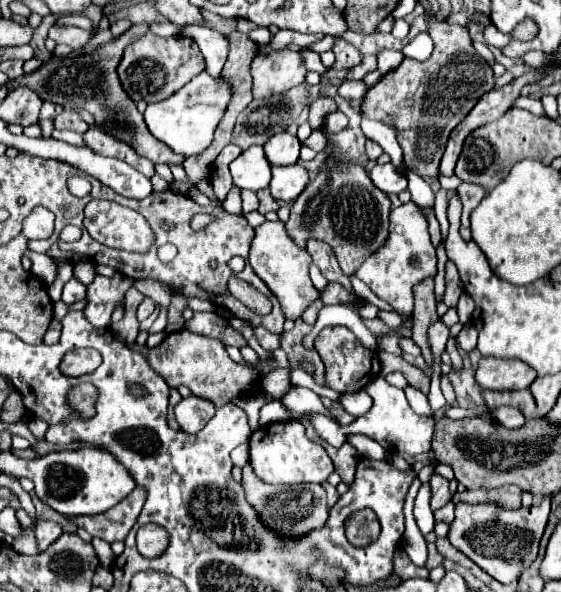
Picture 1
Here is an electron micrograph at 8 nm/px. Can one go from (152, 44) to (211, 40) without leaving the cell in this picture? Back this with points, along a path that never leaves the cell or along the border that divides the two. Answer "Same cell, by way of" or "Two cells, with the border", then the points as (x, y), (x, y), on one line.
Two cells, with the border (180, 34), (181, 36), (193, 39), (198, 44), (205, 59), (205, 70)

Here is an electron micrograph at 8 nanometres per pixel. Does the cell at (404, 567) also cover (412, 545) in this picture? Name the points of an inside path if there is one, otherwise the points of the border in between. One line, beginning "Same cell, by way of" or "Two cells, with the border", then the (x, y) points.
Two cells, with the border (400, 547), (403, 549), (403, 551), (405, 551), (405, 553), (407, 553), (409, 559), (413, 562), (414, 565), (418, 567), (426, 567)

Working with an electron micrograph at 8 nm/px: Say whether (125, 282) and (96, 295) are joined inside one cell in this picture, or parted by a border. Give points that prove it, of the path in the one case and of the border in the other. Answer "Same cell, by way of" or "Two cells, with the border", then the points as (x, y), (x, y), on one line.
Same cell, by way of (113, 294)

